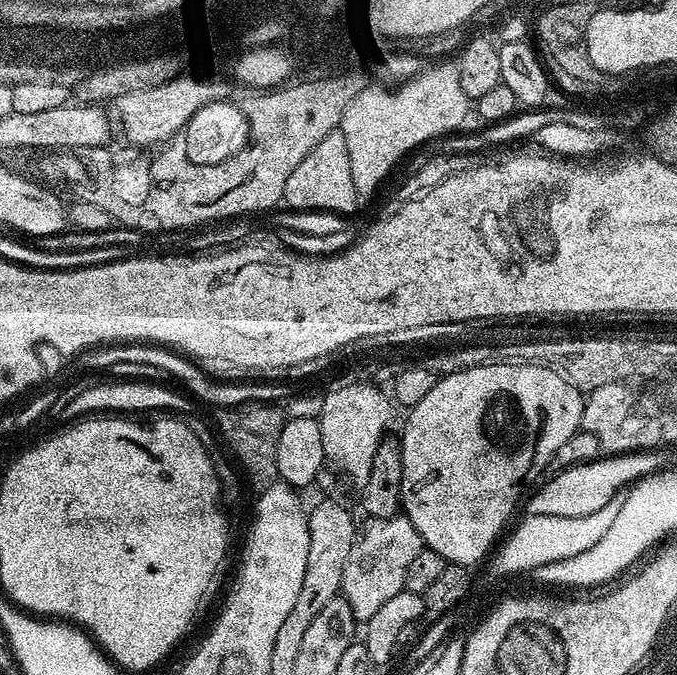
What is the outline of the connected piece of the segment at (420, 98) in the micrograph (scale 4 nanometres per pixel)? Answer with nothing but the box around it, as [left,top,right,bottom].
[338,63,470,197]

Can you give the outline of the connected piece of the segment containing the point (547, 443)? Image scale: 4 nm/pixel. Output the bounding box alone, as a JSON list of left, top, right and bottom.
[399,362,585,566]

